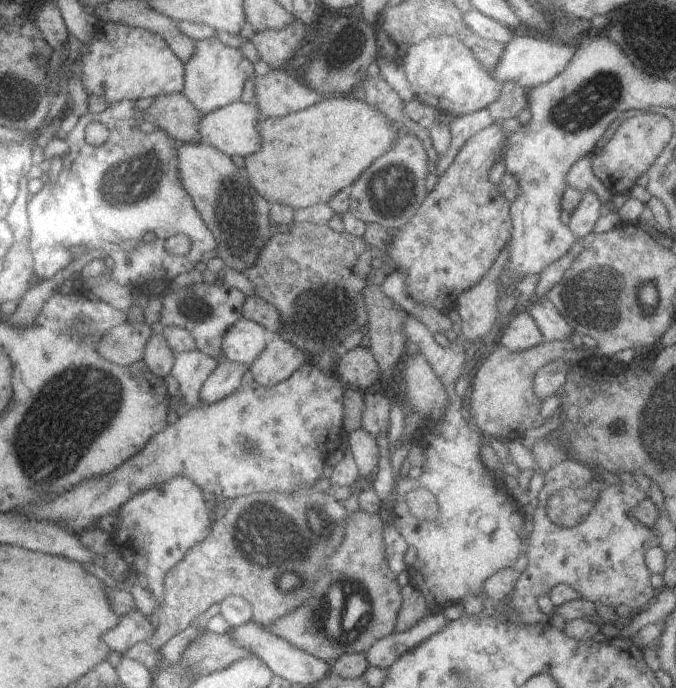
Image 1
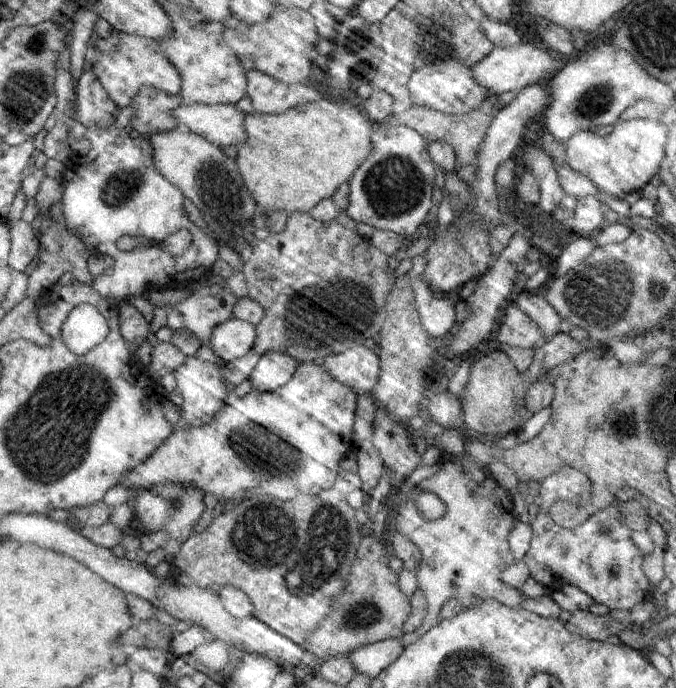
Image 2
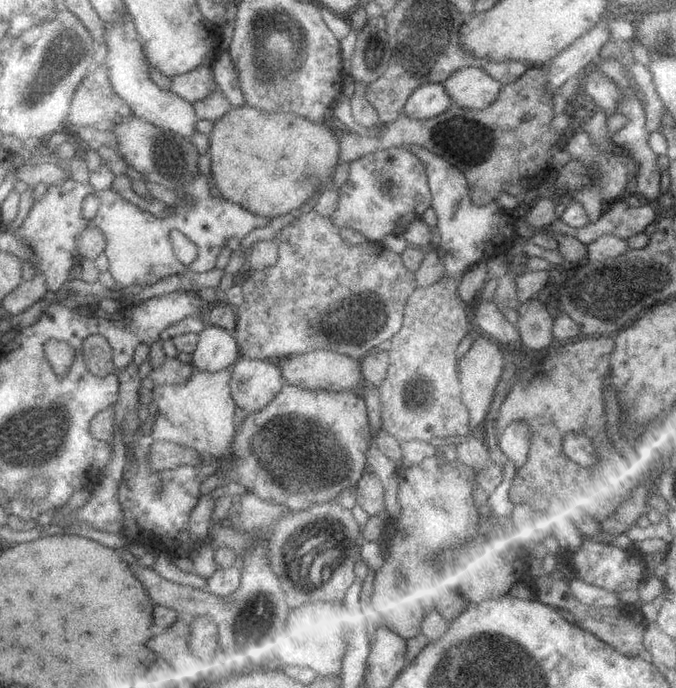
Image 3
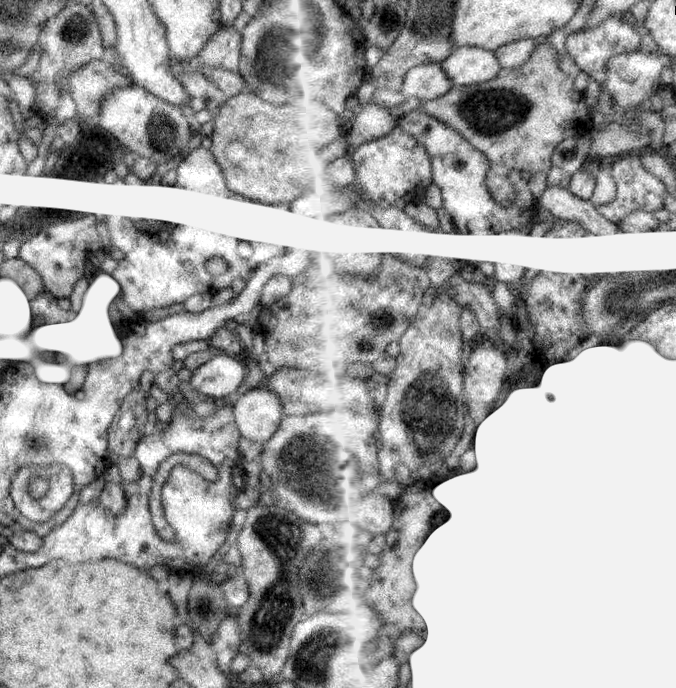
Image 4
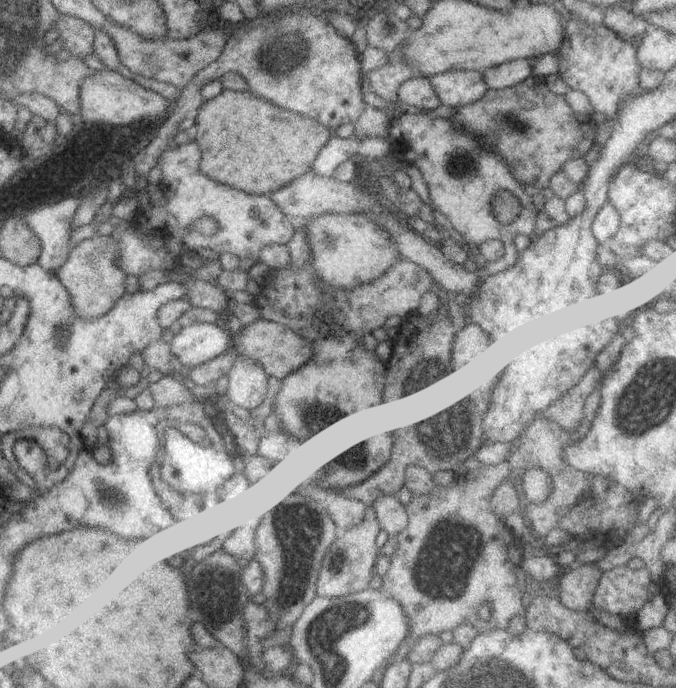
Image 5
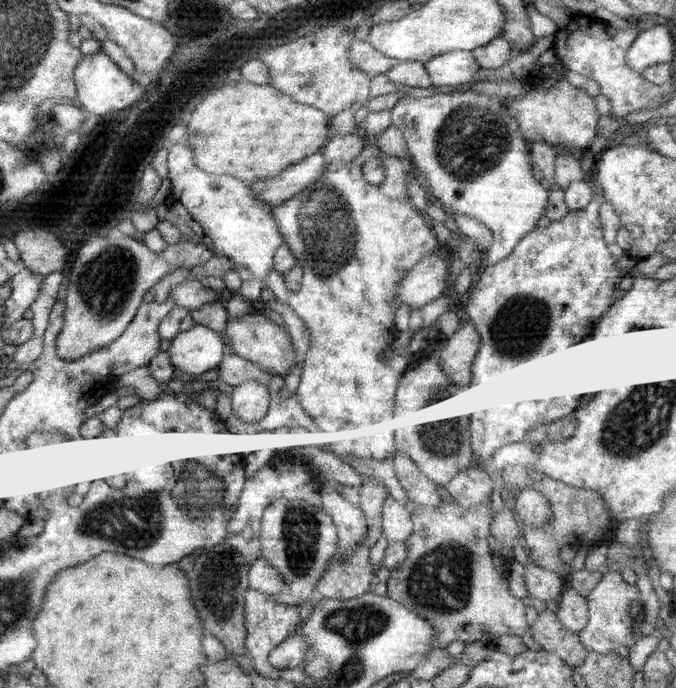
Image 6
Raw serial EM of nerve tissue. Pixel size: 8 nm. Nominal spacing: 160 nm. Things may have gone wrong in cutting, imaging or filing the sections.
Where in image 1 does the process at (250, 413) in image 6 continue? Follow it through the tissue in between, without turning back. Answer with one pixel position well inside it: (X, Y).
(281, 360)

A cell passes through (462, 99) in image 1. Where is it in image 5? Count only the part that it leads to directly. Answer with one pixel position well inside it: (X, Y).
(419, 93)

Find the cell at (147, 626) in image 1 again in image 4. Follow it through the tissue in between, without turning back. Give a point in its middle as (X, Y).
(199, 666)

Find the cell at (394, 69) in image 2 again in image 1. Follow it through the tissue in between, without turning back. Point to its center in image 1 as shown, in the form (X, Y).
(422, 16)

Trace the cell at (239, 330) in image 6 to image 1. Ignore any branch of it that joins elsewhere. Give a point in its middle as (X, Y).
(358, 367)

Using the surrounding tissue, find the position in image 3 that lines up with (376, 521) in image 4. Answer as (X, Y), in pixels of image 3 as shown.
(372, 510)

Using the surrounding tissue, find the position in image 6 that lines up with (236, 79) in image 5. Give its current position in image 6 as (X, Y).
(240, 70)

